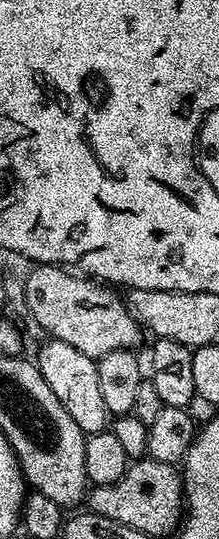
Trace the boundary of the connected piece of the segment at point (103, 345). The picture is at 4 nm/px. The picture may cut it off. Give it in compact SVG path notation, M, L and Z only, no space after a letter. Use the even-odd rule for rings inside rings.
M36 265L35 270L27 278L27 310L35 317L35 322L47 333L47 336L61 340L65 344L73 344L77 352L85 352L85 356L96 360L104 358L109 352L118 350L135 350L138 347L141 327L126 305L110 294L112 291L106 285L80 276L70 269L61 266Z

